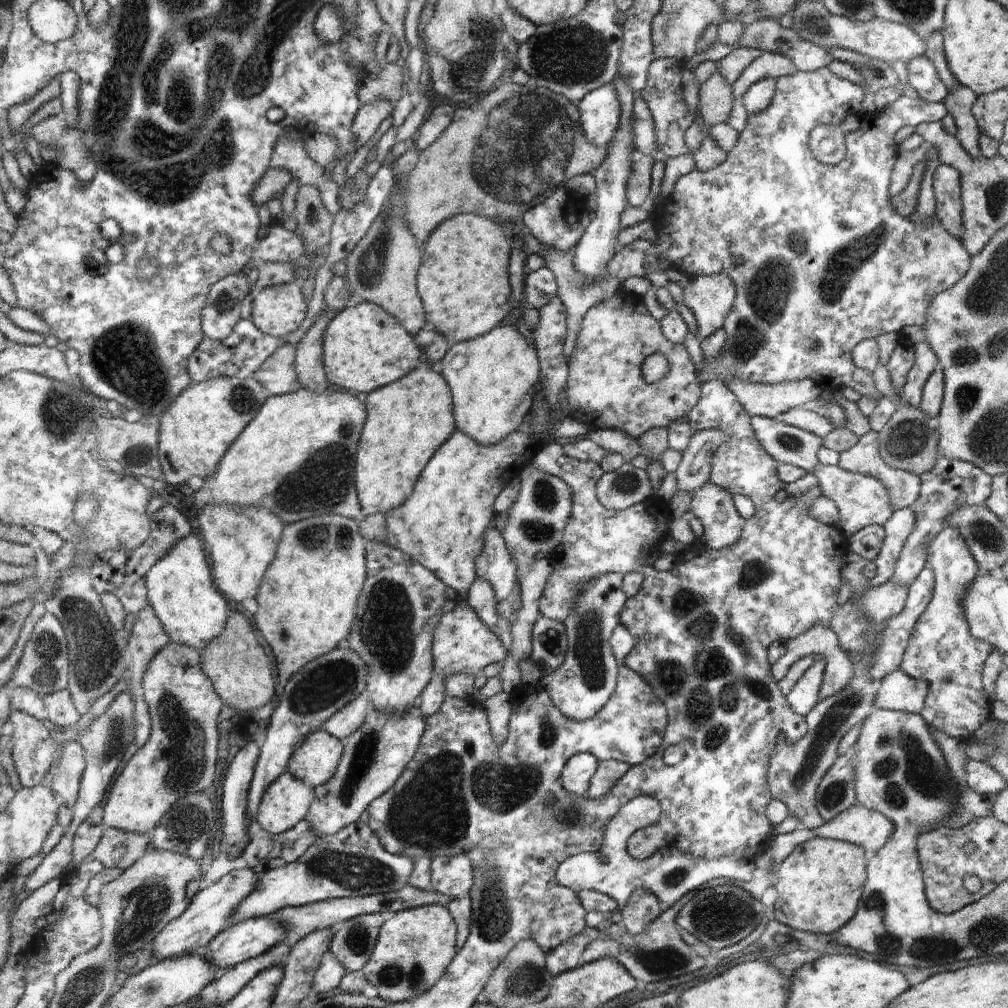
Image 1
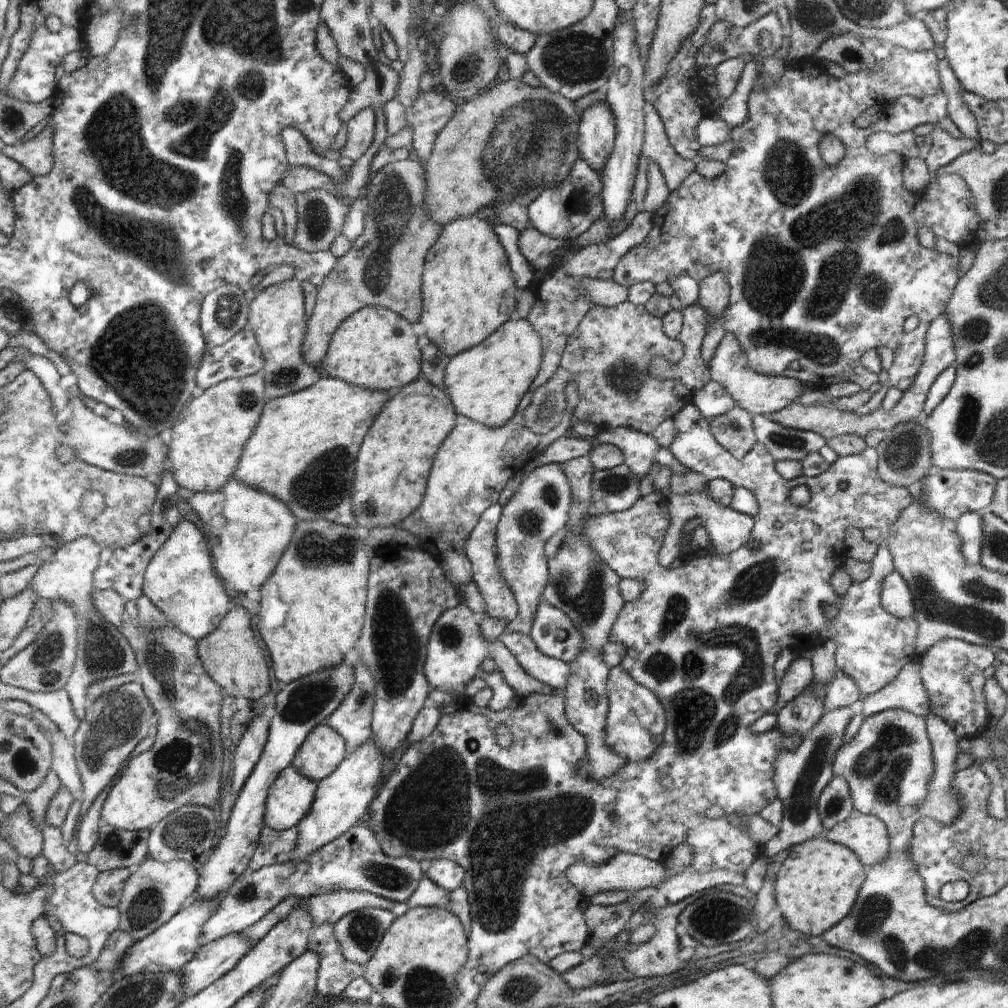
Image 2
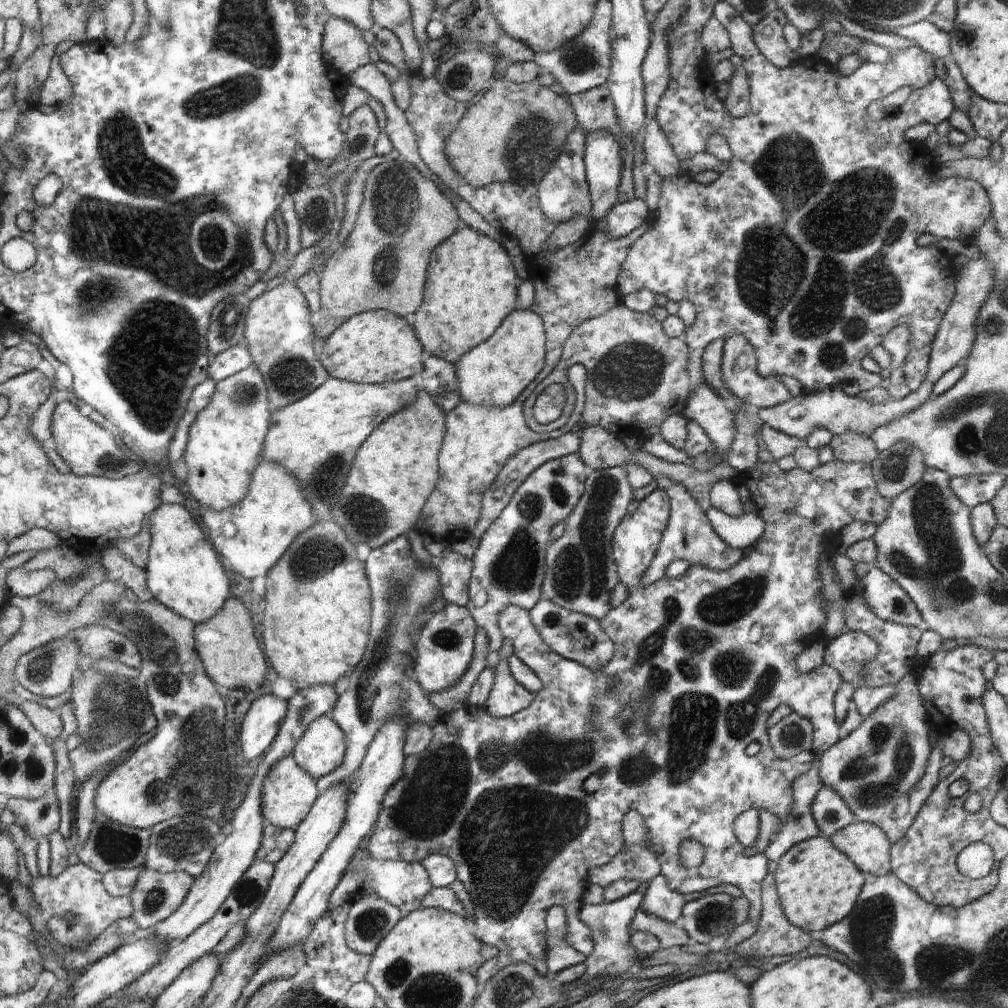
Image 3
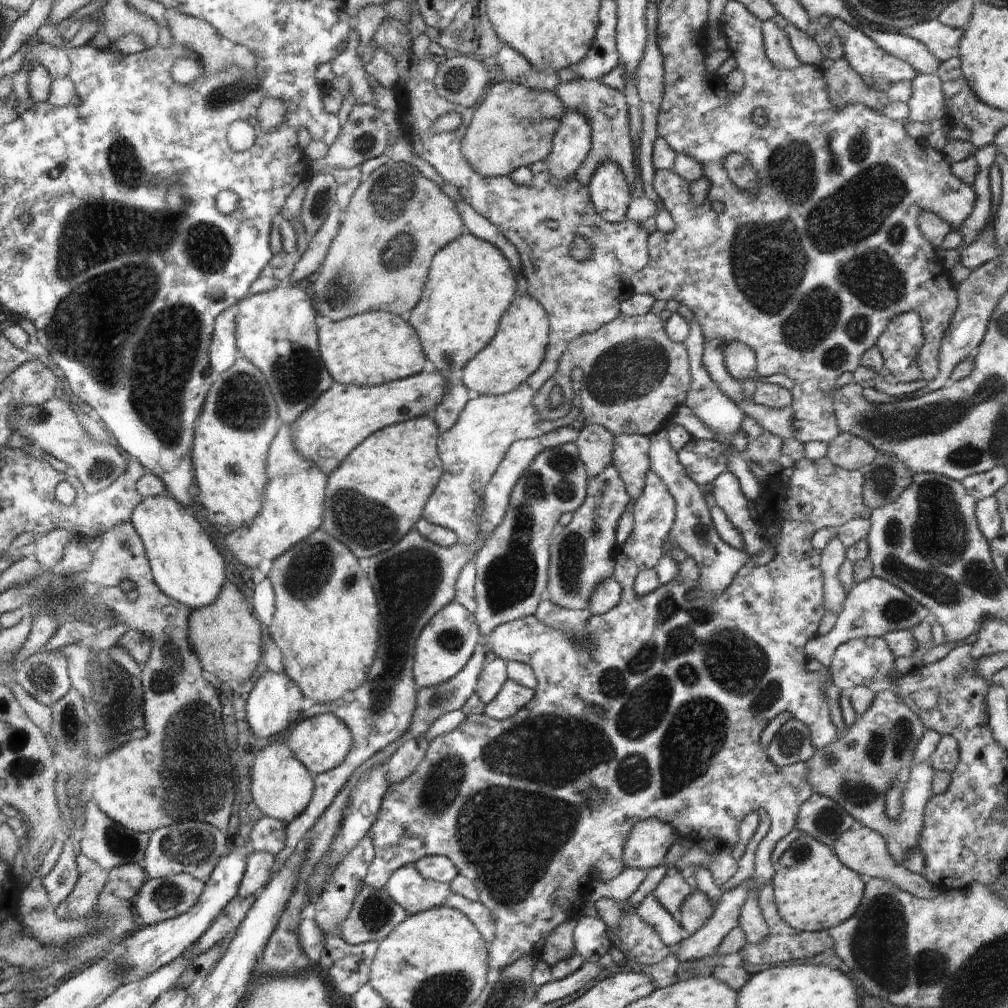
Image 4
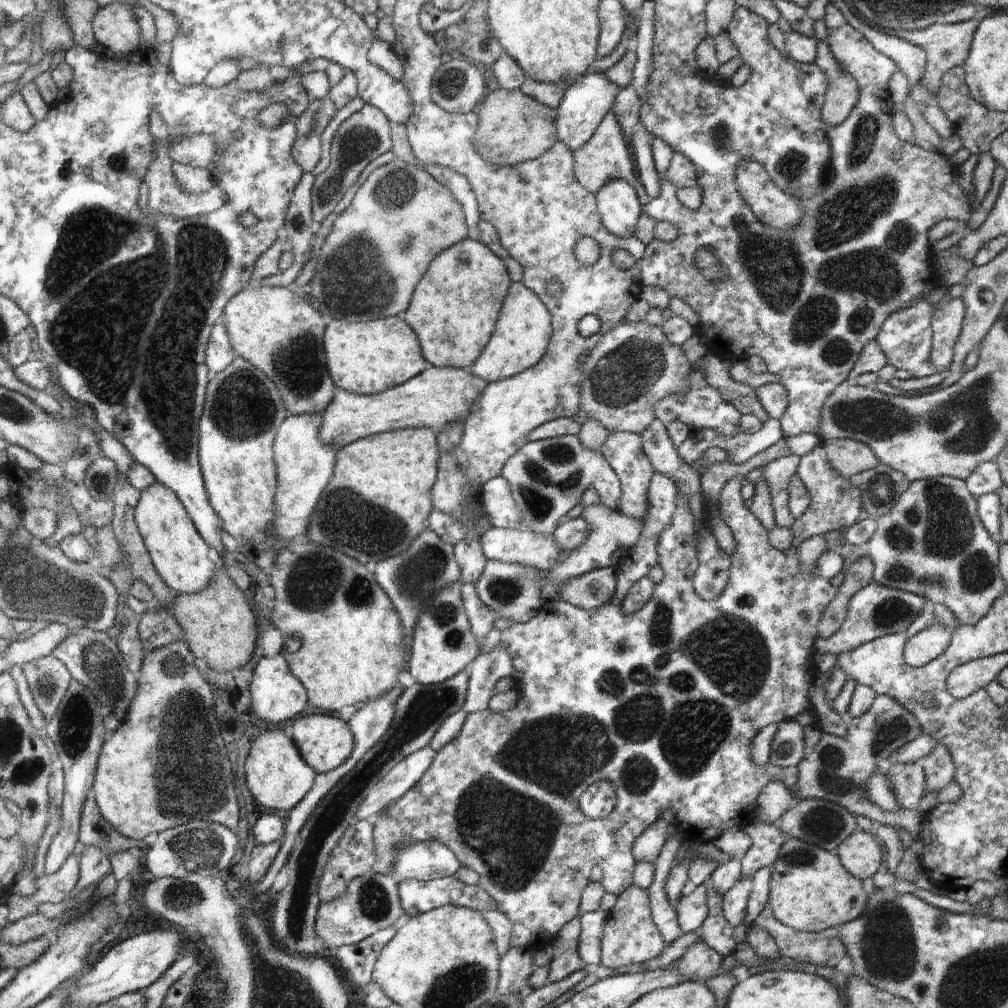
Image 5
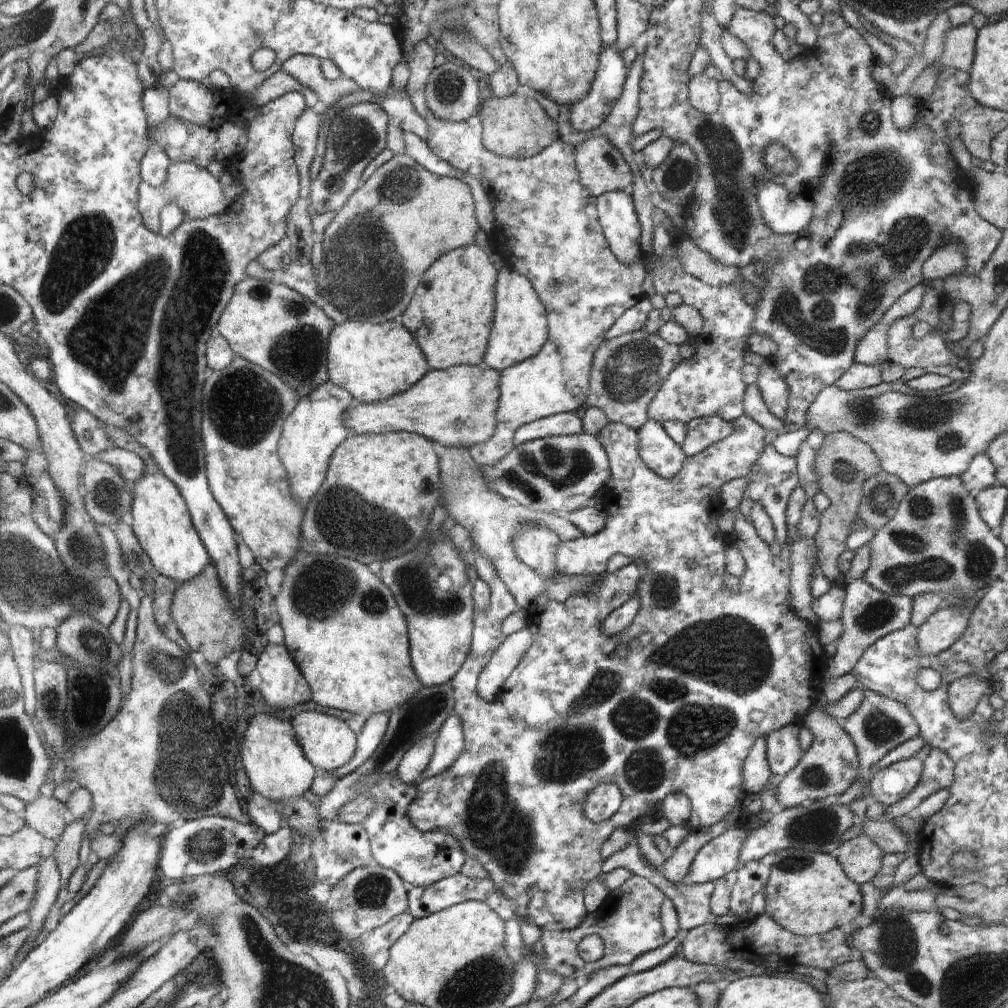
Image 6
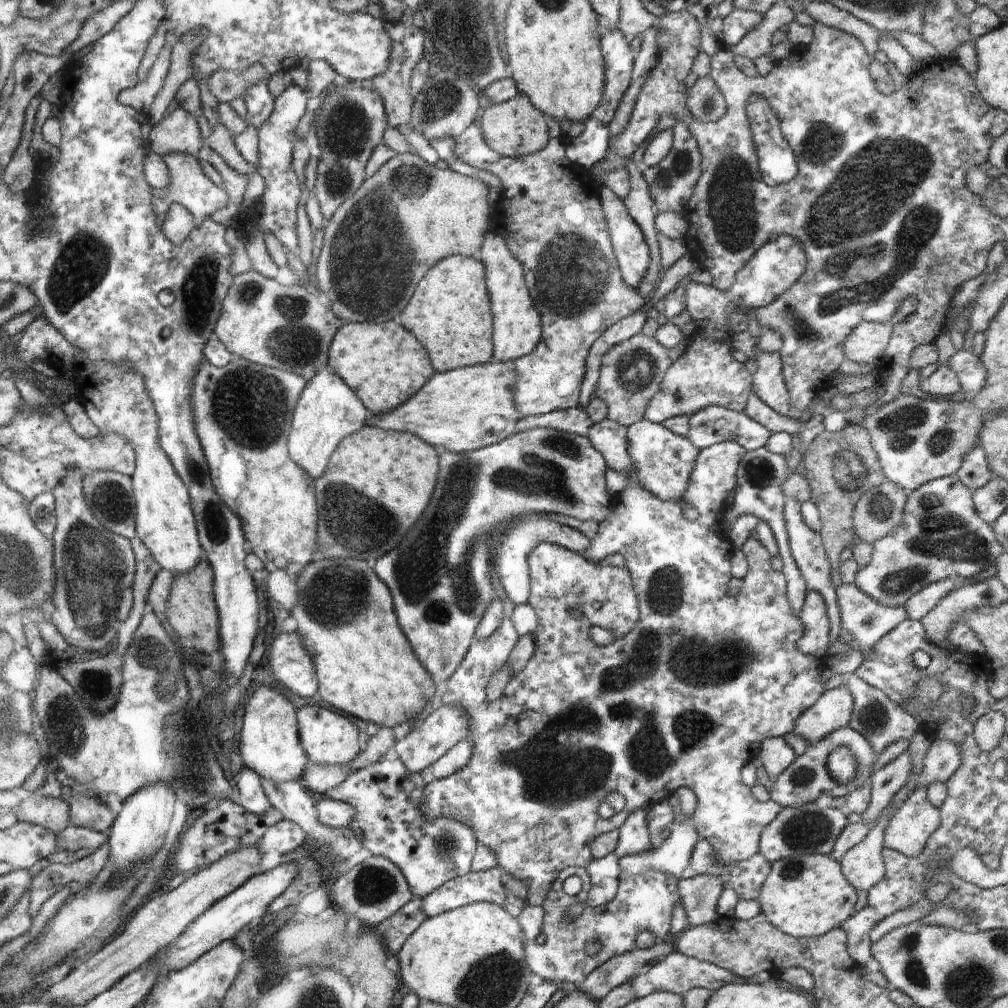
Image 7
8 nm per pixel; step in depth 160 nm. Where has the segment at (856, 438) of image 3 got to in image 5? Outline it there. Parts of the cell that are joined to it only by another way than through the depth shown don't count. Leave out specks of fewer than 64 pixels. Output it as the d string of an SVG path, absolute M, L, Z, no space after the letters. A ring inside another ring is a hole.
M854 439L827 440L823 446L833 470L848 480L880 464L867 444Z

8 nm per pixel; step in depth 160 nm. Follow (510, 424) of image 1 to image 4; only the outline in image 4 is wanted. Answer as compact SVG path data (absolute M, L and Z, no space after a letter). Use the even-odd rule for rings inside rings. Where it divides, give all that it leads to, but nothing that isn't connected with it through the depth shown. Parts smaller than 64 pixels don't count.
M528 293L515 296L499 322L498 332L486 348L483 348L462 370L462 382L473 395L503 395L524 382L544 360L549 343L549 318L544 307Z

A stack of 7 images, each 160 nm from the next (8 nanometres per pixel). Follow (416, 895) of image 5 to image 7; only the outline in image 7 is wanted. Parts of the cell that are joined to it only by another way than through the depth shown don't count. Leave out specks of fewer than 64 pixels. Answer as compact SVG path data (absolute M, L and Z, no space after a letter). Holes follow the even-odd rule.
M494 867L482 872L470 871L461 877L445 882L434 892L422 899L421 909L428 917L433 917L443 912L460 908L461 906L478 901L491 902L502 905L502 908L512 916L518 918L519 914L528 904L528 887L523 880L515 879L506 869Z

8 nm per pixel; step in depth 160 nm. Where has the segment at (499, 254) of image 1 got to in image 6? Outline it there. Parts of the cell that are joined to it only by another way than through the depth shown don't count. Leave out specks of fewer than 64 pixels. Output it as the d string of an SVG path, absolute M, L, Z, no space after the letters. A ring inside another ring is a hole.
M476 244L455 248L433 262L415 288L410 306L402 314L402 324L409 329L432 369L444 369L456 365L482 365L487 342L492 330L495 306L495 280L497 270L488 259L488 252Z

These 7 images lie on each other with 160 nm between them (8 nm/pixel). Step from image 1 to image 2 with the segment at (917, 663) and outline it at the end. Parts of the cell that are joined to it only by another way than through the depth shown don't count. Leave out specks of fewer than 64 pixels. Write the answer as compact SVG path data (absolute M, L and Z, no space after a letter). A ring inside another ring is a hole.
M978 511L965 513L956 520L956 536L962 542L962 556L968 564L980 564L982 549L982 516ZM944 638L932 644L919 658L920 676L928 694L930 713L938 716L958 739L979 737L990 725L984 693L984 670L996 660L995 650L956 638Z

